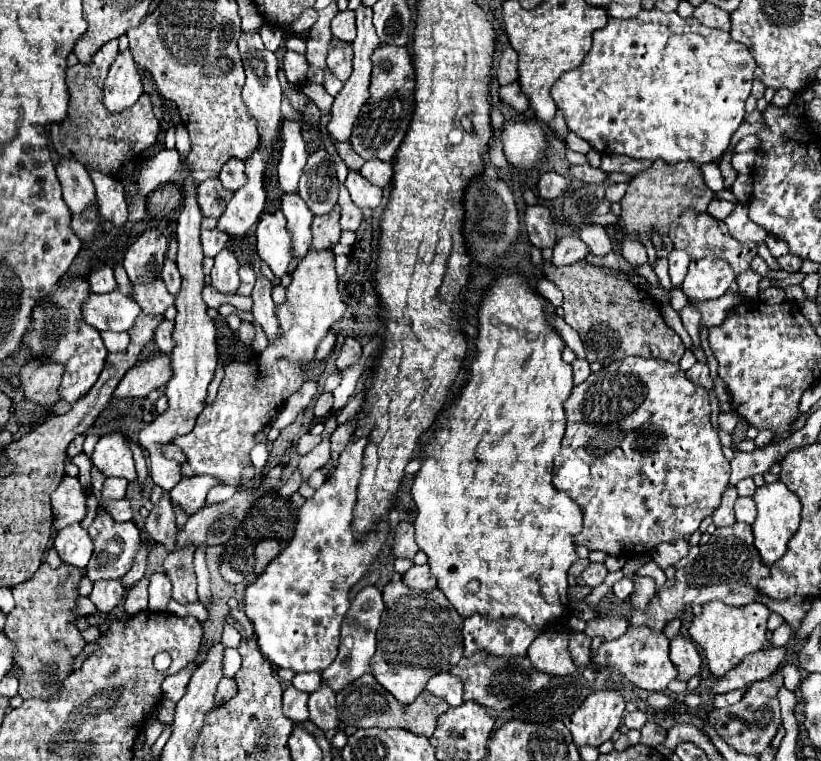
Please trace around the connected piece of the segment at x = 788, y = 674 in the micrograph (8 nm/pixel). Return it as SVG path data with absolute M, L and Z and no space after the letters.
M786 664L786 666L780 668L780 674L784 676L784 686L794 692L798 688L798 684L800 684L800 678L802 678L800 668L796 664Z

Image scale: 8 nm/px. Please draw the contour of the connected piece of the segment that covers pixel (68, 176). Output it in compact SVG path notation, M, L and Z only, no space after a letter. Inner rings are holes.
M60 158L56 164L56 174L62 184L62 194L72 210L72 214L80 214L88 204L96 200L94 184L82 162L74 158Z

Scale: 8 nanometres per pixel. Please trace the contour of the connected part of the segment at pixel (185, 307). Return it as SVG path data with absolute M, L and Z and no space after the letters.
M182 158L182 166L186 170L184 178L184 208L178 218L178 228L176 228L176 238L178 238L178 268L182 274L182 288L176 296L176 328L172 334L174 348L170 352L170 364L172 364L172 378L166 384L166 396L170 408L160 414L152 424L148 424L140 432L140 444L150 452L150 476L154 484L158 484L162 490L172 490L178 480L182 478L180 464L174 460L168 460L162 456L160 446L164 442L172 442L180 434L188 434L194 428L196 416L204 408L206 400L206 388L214 376L216 360L218 360L218 350L216 350L216 328L212 318L206 312L206 302L202 300L202 288L204 288L204 272L202 272L202 244L200 244L200 224L202 224L202 212L196 202L198 196L198 186L192 182L192 170L186 168L186 158Z

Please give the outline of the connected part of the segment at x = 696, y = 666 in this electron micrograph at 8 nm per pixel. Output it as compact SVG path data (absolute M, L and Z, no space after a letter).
M678 634L670 640L670 660L678 670L678 680L690 680L700 672L702 658L690 636Z

